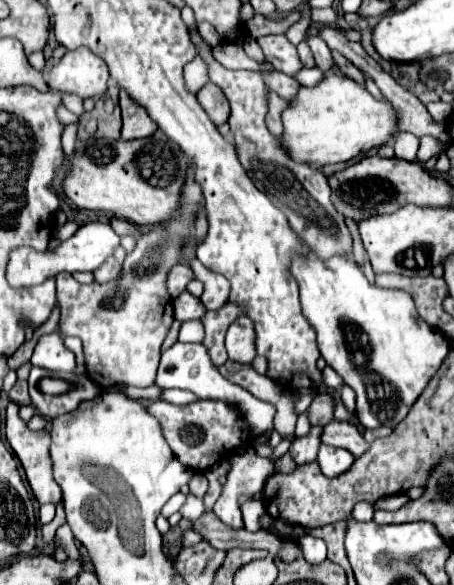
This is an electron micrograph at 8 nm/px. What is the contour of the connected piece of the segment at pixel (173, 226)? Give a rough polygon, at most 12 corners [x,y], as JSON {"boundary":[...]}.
{"boundary":[[194,163],[170,219],[108,283],[56,281],[62,335],[102,389],[154,385],[166,277],[202,203]]}

